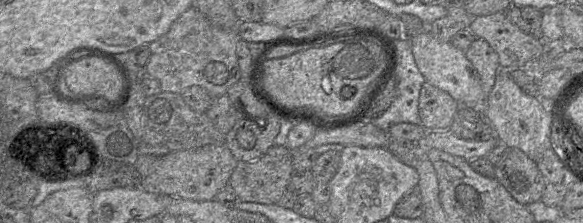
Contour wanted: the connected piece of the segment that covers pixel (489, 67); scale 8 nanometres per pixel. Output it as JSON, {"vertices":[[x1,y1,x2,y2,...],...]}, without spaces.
{"vertices":[[475,39,465,51,465,56,477,71,487,98,500,71,497,53,487,41]]}

